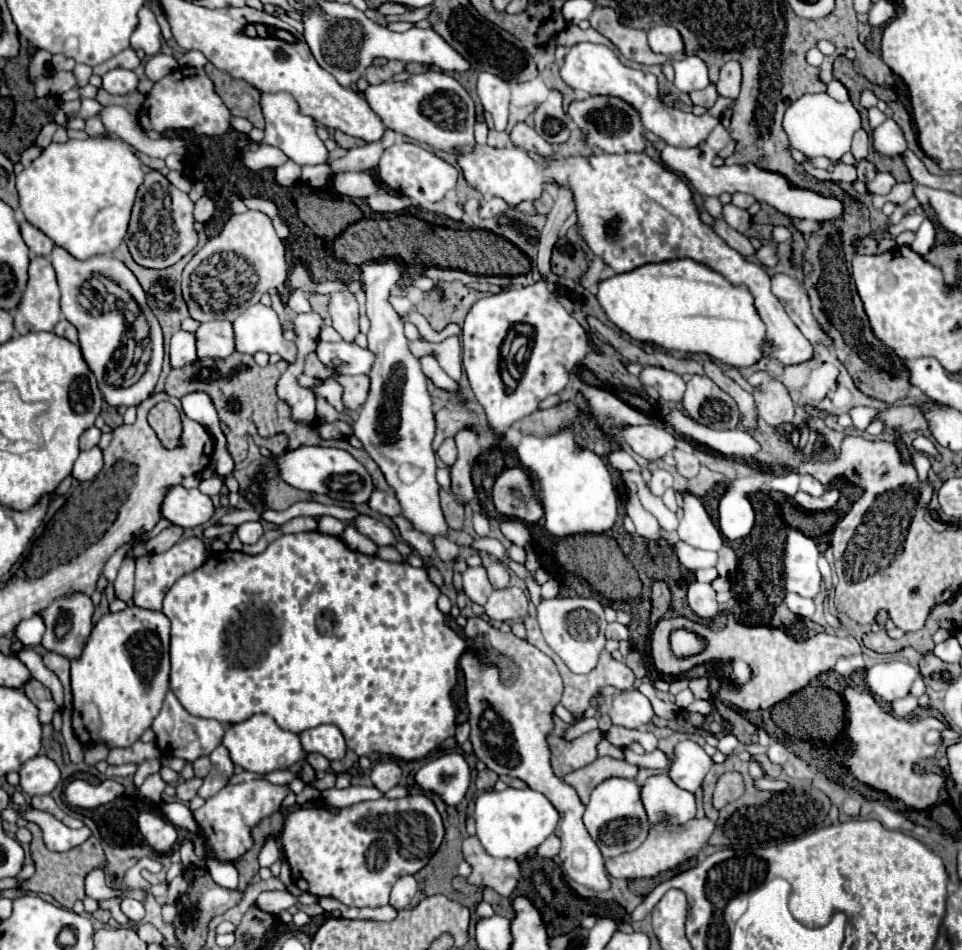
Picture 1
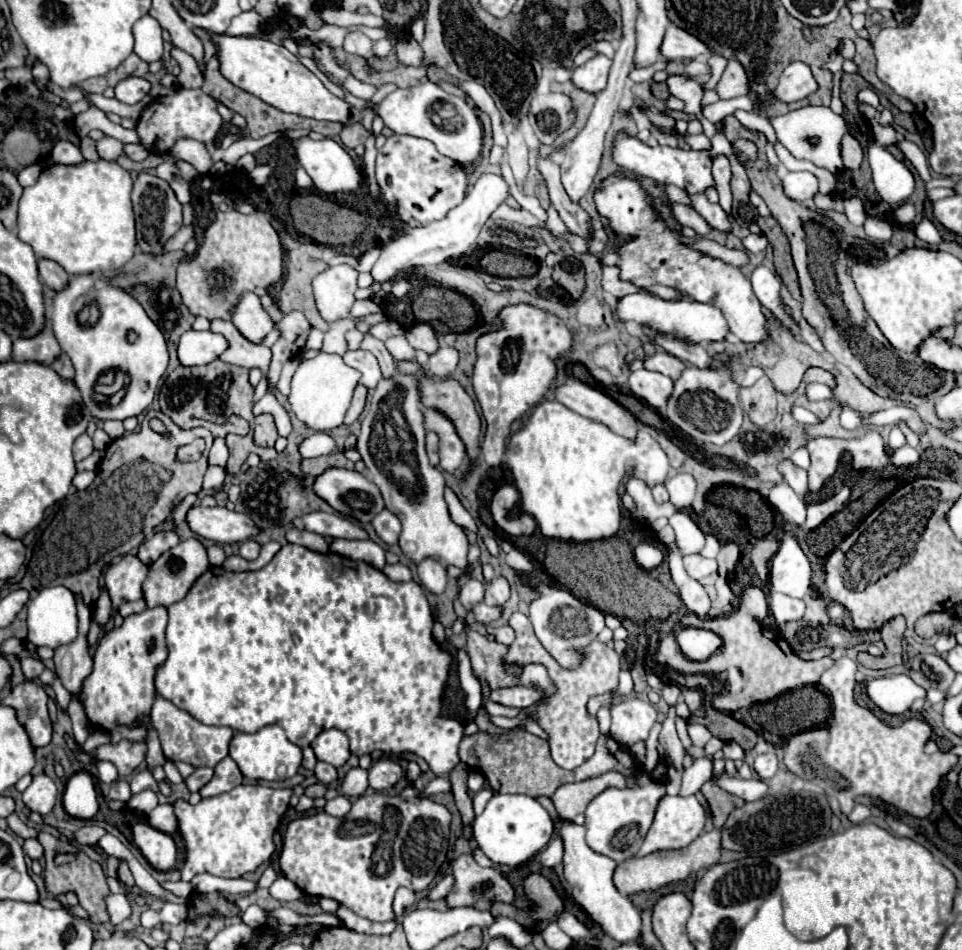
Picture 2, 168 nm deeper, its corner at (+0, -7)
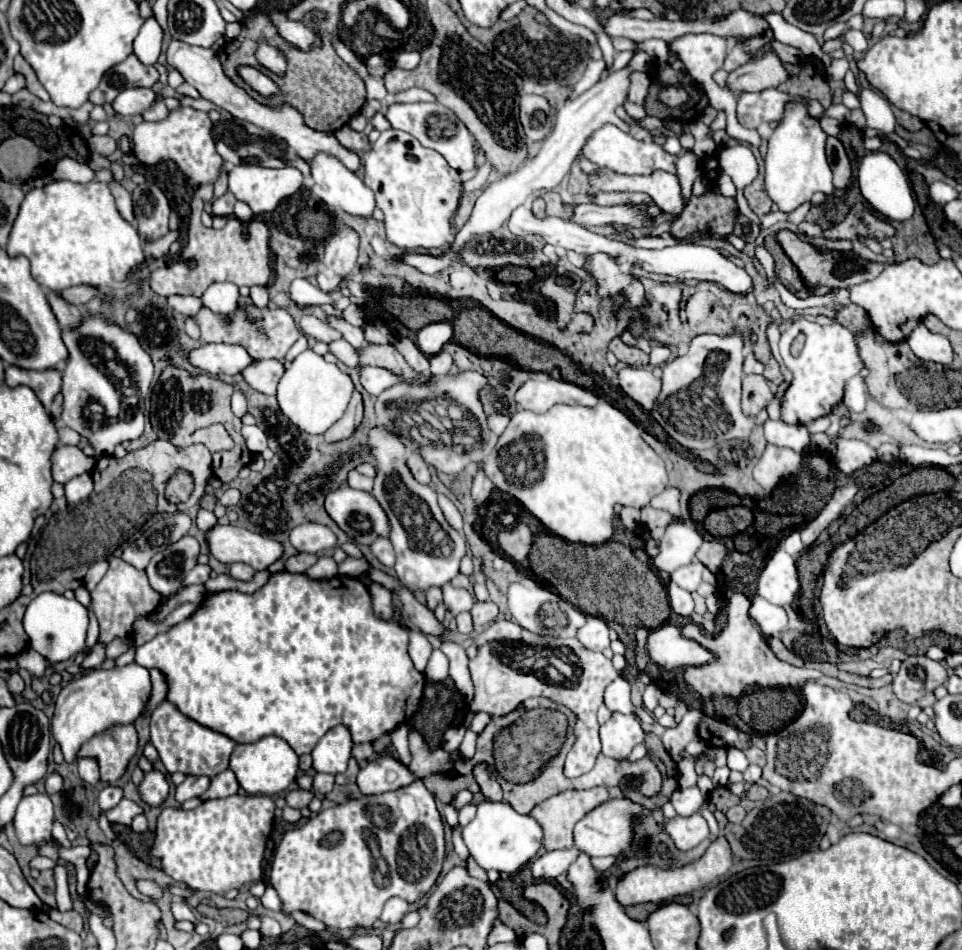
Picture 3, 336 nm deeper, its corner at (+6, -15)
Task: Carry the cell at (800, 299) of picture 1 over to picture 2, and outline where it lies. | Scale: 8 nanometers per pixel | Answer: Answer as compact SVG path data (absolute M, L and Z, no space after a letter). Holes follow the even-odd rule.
M759 266L751 274L751 284L753 284L753 292L761 300L763 308L769 310L783 326L791 328L793 318L785 310L785 304L783 304L783 298L781 298L781 280L777 278L777 274L771 272L765 266Z

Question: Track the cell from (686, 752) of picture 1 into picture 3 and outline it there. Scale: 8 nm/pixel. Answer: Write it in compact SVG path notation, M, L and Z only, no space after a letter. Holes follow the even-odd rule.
M697 786L677 788L673 798L671 798L671 804L673 804L673 808L679 816L693 816L695 812L699 812L703 802L705 802L705 798L703 798L703 794L699 792Z

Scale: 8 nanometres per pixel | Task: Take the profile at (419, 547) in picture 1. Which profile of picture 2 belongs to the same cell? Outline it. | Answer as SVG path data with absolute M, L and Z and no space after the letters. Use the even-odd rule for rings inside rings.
M433 558L421 560L421 564L417 566L417 574L421 578L423 588L427 588L429 592L441 594L445 590L447 572L445 572L445 566L441 566L439 560L433 560Z

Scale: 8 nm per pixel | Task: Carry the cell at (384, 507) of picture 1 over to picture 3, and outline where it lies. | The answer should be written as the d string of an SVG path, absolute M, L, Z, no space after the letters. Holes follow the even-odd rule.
M379 538L379 540L375 540L375 542L371 544L371 552L373 552L375 558L377 558L383 566L387 566L387 568L391 568L391 566L395 564L395 550L393 550L389 538Z

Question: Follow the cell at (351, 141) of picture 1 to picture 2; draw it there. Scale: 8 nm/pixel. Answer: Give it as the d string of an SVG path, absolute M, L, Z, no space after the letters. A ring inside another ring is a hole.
M361 124L345 126L345 128L341 130L341 134L339 134L341 144L343 144L345 148L355 148L355 146L363 144L363 142L367 140L367 136L369 136L369 132L367 132L367 130L363 130L363 126L361 126Z

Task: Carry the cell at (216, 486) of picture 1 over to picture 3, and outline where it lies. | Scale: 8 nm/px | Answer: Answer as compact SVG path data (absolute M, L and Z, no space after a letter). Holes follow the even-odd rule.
M199 510L199 514L197 514L197 520L195 520L195 524L197 524L197 528L201 530L201 532L209 532L215 524L217 524L217 518L215 518L215 514L213 512L209 512L209 510Z

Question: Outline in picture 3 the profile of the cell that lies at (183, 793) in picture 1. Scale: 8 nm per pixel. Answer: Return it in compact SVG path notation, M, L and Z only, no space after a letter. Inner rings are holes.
M153 768L151 772L145 772L143 782L137 786L137 792L145 804L151 808L161 808L169 796L169 782L161 770Z

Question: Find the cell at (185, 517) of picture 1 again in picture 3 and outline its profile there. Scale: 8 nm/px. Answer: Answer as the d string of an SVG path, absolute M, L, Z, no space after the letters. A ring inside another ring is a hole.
M217 524L209 534L209 548L211 554L223 562L243 562L249 564L255 572L267 570L273 562L283 558L283 544L277 540L269 540L261 534L253 534L245 528L239 528L235 524Z

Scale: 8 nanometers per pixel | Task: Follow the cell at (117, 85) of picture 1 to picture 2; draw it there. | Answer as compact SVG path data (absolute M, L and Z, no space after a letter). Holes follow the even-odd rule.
M129 76L115 86L115 98L125 104L137 104L143 100L143 96L149 92L149 88L151 88L151 84L145 78Z

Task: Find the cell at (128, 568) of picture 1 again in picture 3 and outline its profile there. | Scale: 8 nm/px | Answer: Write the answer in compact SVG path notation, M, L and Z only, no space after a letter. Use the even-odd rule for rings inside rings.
M109 558L109 570L101 578L101 582L89 592L91 604L89 608L99 620L99 642L109 644L115 638L131 638L133 636L133 622L137 618L147 618L159 608L161 596L155 592L147 580L145 570L137 570L131 564L123 562L121 558Z

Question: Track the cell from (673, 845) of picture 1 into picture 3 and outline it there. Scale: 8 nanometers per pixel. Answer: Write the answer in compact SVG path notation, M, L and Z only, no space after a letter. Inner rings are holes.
M719 836L707 848L705 856L699 862L689 864L685 868L679 868L679 870L661 870L661 868L655 868L655 866L641 866L641 868L629 872L623 880L619 880L615 898L617 898L617 902L621 906L633 906L633 904L643 904L643 902L655 902L655 904L671 902L677 896L691 894L693 890L701 890L701 888L711 886L713 882L717 882L721 876L727 874L727 870L731 868L731 864L733 864L731 848L729 848L727 840L723 836Z

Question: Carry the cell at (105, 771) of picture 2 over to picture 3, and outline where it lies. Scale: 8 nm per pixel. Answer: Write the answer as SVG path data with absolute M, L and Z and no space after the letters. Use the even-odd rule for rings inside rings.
M79 758L77 766L79 766L79 776L87 784L97 784L99 782L99 764L97 764L95 758Z

